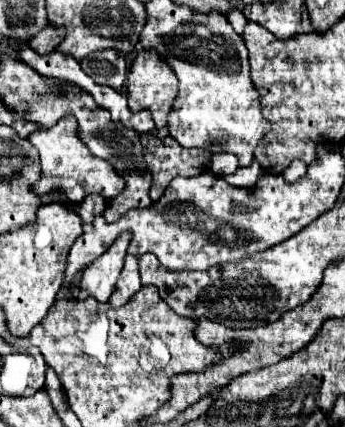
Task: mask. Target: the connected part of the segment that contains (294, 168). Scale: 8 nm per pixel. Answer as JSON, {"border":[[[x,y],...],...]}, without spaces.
{"border":[[[292,161],[292,163],[290,163],[290,167],[288,167],[288,169],[282,173],[282,177],[284,177],[288,183],[294,183],[296,179],[304,177],[304,173],[306,173],[306,163]]]}

